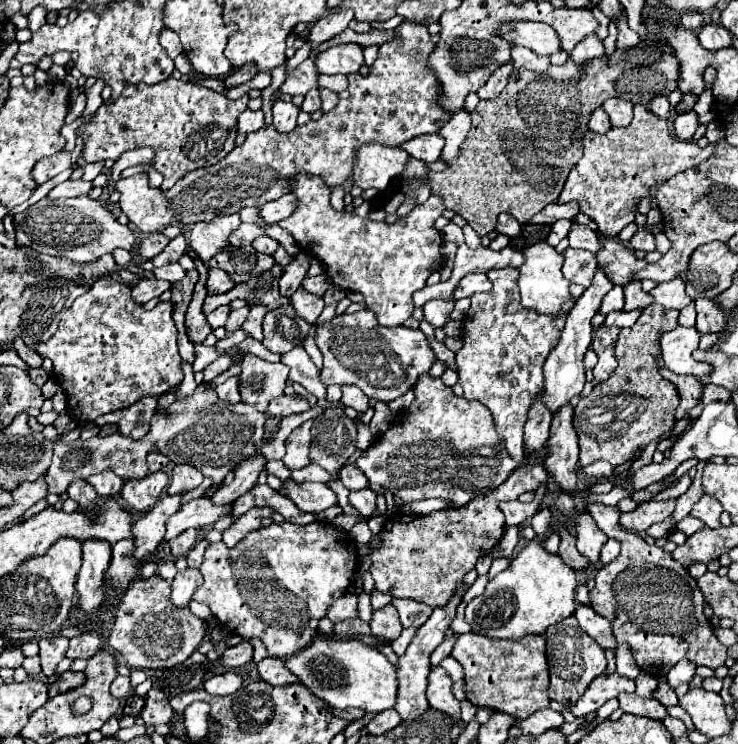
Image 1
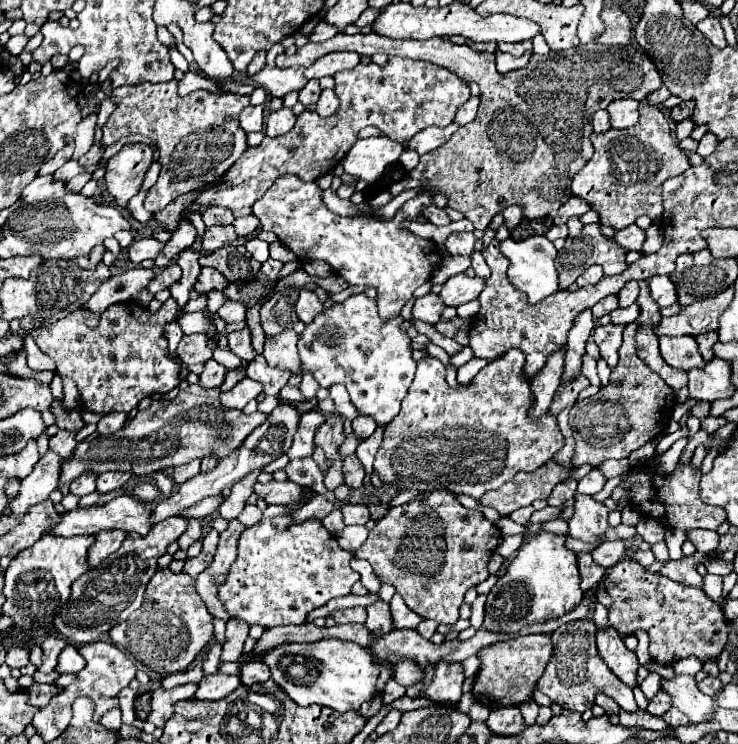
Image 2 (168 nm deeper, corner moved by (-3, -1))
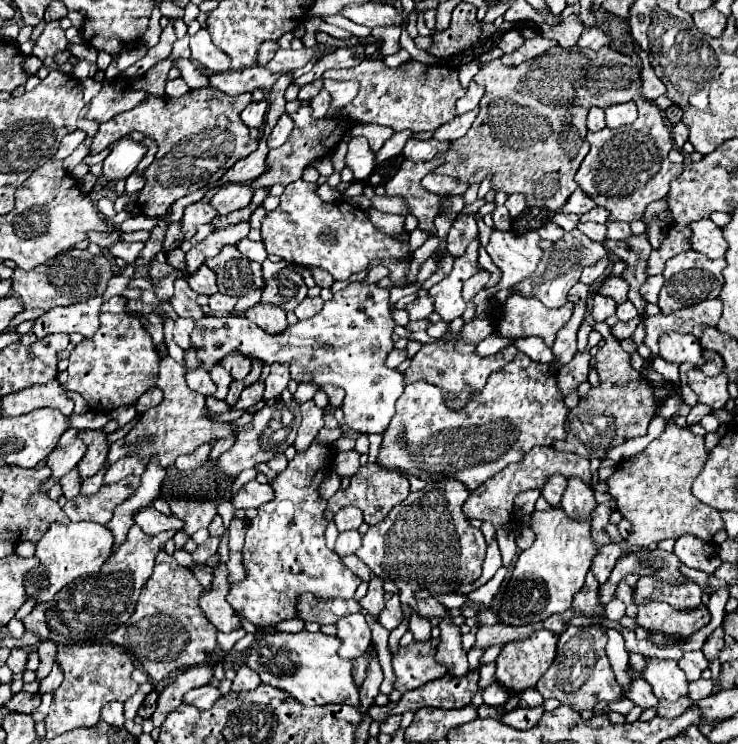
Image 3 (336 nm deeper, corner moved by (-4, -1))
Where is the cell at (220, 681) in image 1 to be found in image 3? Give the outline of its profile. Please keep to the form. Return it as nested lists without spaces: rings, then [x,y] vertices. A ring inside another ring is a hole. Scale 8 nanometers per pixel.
[[[203,685],[203,687],[197,687],[197,689],[191,689],[187,695],[185,695],[185,703],[189,705],[195,705],[199,709],[209,709],[217,699],[221,697],[221,691],[213,685]]]

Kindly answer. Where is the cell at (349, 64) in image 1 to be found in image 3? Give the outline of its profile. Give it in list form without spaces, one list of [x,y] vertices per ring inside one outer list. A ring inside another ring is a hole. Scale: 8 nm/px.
[[[355,45],[355,47],[343,47],[343,49],[337,49],[335,53],[331,55],[323,55],[309,73],[301,75],[295,83],[299,87],[307,85],[307,83],[313,83],[315,79],[321,79],[323,71],[329,71],[329,69],[341,69],[341,67],[355,67],[359,65],[359,61],[363,61],[365,57],[365,47],[363,45]]]

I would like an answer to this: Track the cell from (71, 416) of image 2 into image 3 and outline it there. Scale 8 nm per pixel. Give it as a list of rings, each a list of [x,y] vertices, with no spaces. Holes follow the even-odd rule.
[[[81,429],[79,431],[79,439],[83,439],[83,443],[87,445],[87,453],[83,455],[83,459],[79,461],[77,469],[81,475],[81,481],[85,481],[87,477],[93,477],[95,473],[101,471],[105,457],[107,457],[107,439],[103,431],[91,431],[91,429]]]

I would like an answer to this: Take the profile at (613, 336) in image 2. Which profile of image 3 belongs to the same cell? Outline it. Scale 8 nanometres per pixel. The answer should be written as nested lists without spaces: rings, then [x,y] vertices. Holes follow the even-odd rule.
[[[635,317],[633,321],[627,321],[627,323],[617,323],[617,325],[613,325],[613,327],[611,327],[611,333],[613,333],[613,337],[615,337],[615,339],[623,341],[623,339],[627,339],[627,337],[635,331],[637,323],[639,323],[639,317]]]

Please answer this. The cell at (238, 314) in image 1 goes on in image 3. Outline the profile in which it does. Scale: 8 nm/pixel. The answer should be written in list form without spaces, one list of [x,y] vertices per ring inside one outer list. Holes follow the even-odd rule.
[[[215,293],[209,297],[209,307],[213,311],[227,311],[227,313],[233,313],[235,311],[235,305],[237,305],[237,297],[227,297],[223,293]]]

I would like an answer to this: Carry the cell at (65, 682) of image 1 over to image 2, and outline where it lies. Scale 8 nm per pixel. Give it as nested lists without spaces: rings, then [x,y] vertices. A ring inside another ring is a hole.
[[[32,685],[30,689],[26,689],[26,693],[30,695],[30,705],[36,705],[36,707],[46,707],[48,705],[48,701],[56,695],[56,693],[60,693],[60,689],[58,687],[54,687],[54,685]]]

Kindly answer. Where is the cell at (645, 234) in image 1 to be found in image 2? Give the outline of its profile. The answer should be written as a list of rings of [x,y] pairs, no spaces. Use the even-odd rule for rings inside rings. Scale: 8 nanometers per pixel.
[[[628,225],[624,229],[618,229],[612,239],[626,251],[640,251],[644,243],[644,229],[640,229],[638,225]]]

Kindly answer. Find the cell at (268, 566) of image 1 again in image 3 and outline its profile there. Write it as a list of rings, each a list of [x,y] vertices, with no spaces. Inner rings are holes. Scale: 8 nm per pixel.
[[[313,441],[305,453],[297,453],[289,461],[287,469],[279,473],[275,481],[271,481],[275,489],[275,499],[261,505],[257,509],[259,511],[257,517],[249,521],[249,529],[247,529],[245,545],[243,545],[245,579],[231,585],[227,601],[243,619],[247,619],[249,623],[257,627],[271,627],[279,621],[297,617],[297,597],[301,593],[311,593],[317,599],[335,599],[335,597],[351,599],[357,585],[361,583],[361,579],[341,563],[339,555],[327,549],[325,545],[327,501],[319,497],[319,483],[327,475],[329,455],[331,455],[331,449],[321,445],[319,441]]]

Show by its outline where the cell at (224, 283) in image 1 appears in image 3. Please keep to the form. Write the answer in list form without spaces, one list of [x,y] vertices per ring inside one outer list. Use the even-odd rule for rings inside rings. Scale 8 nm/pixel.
[[[201,265],[191,277],[189,277],[189,285],[193,291],[197,293],[205,293],[205,295],[213,295],[217,293],[217,283],[215,283],[215,273],[207,267],[207,265]]]

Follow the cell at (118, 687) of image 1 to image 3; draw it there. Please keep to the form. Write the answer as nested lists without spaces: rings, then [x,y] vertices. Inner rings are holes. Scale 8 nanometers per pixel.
[[[135,693],[133,697],[129,697],[129,699],[124,702],[125,719],[135,719],[137,716],[137,709],[139,709],[139,705],[143,703],[143,699],[145,699],[143,693]]]

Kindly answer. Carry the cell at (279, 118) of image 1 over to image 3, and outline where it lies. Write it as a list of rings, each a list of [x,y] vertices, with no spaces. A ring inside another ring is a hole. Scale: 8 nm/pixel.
[[[283,113],[283,115],[279,117],[277,125],[273,127],[273,131],[269,133],[269,139],[267,139],[267,145],[269,145],[271,149],[273,149],[273,147],[281,147],[281,145],[283,145],[283,143],[287,141],[287,137],[289,137],[291,129],[293,129],[293,121],[291,121],[289,113]]]

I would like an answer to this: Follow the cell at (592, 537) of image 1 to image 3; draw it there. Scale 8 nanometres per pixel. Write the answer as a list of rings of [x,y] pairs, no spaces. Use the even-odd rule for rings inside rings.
[[[571,477],[569,479],[569,485],[565,489],[565,495],[563,495],[563,501],[561,501],[561,509],[569,515],[569,517],[575,517],[575,519],[581,519],[581,521],[587,521],[591,519],[591,513],[595,511],[597,507],[597,499],[593,495],[593,489],[583,483],[581,479],[577,477]]]

